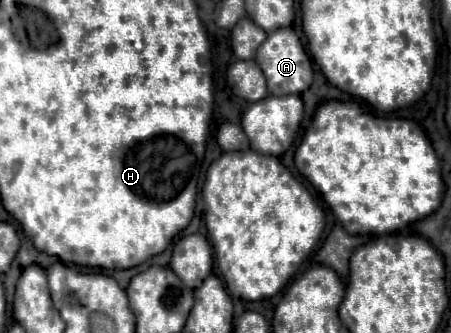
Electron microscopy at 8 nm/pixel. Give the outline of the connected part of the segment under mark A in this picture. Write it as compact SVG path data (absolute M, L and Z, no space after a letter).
M288 27L288 29L278 29L268 35L268 39L258 47L256 53L256 63L260 65L266 81L268 81L268 91L272 95L288 95L288 93L302 93L310 87L312 83L312 63L310 57L306 55L298 35Z

